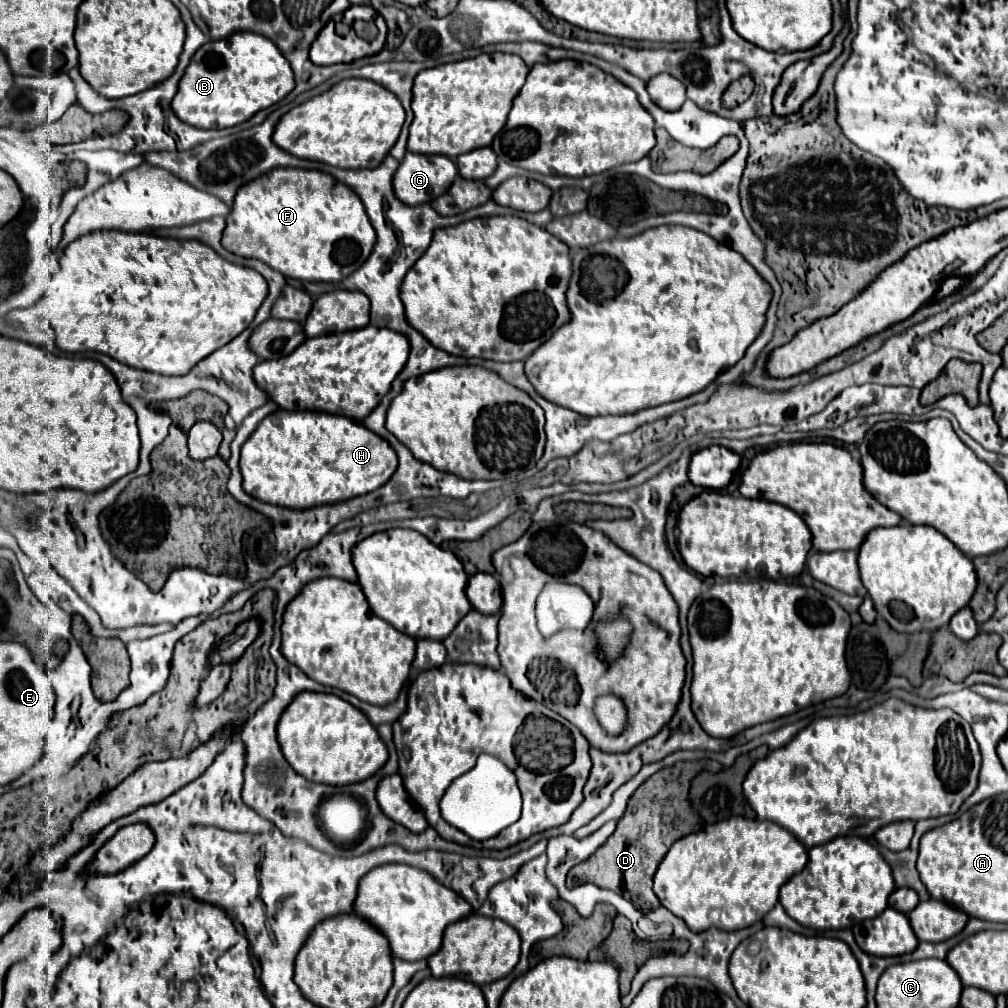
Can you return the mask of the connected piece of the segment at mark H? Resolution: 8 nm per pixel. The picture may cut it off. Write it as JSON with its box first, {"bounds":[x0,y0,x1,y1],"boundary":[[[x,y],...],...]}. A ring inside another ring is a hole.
{"bounds":[242,411,396,509],"boundary":[[[274,411],[242,445],[242,489],[264,503],[310,509],[348,501],[382,487],[396,471],[396,453],[362,423],[318,411]]]}

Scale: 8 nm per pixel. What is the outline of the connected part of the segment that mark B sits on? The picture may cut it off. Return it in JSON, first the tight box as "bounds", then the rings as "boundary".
{"bounds":[172,31,294,129],"boundary":[[[238,31],[228,39],[208,41],[192,57],[178,85],[172,109],[180,121],[202,129],[226,129],[248,121],[260,109],[276,105],[294,89],[294,73],[286,57],[264,35]]]}

